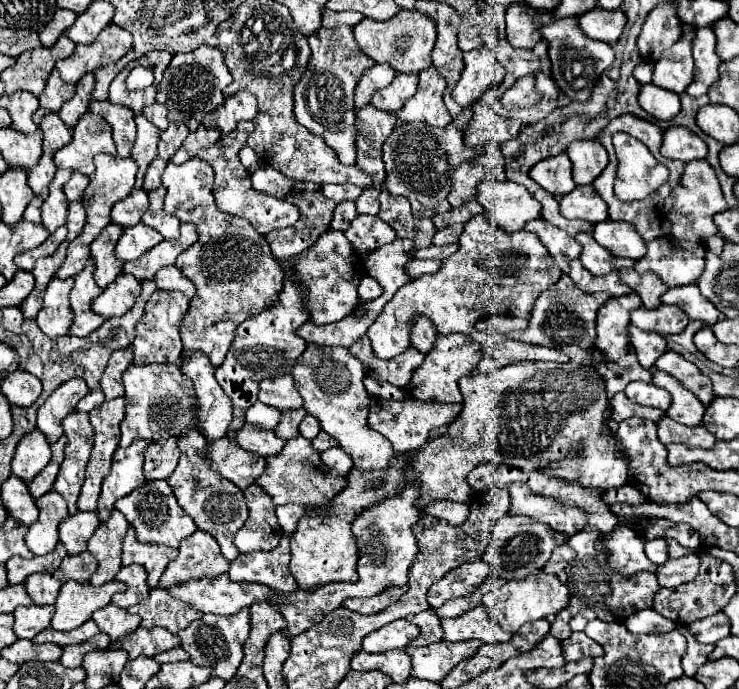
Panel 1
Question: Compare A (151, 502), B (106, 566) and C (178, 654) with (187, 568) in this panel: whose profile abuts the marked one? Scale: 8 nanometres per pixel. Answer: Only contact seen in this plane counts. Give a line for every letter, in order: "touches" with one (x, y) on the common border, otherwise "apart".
A: touches (185, 537)
B: apart
C: apart

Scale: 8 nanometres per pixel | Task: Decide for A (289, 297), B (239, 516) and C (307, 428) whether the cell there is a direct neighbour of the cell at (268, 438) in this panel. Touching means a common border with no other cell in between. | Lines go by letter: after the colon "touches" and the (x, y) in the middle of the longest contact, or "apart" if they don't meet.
A: touches (239, 431)
B: apart
C: apart

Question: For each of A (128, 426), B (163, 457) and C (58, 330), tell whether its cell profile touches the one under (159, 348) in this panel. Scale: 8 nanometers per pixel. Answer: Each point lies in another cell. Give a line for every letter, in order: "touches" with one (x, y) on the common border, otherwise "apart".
A: touches (155, 362)
B: apart
C: apart

